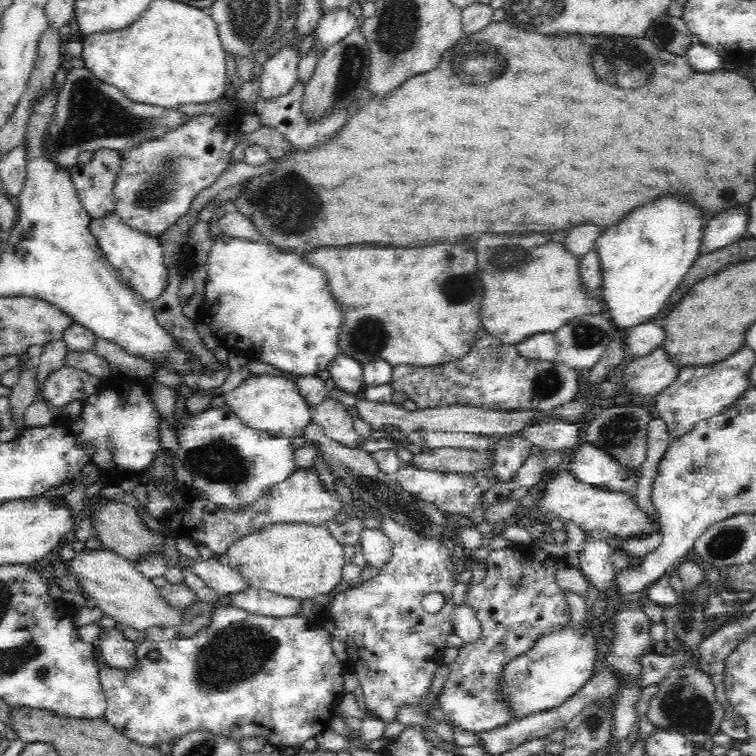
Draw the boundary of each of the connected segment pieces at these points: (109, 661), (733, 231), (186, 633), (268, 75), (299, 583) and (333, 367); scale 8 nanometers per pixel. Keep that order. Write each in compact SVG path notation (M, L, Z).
M100 627L100 630L100 654L106 665L131 671L136 664L136 642L126 639L122 631L115 627L111 629Z
M747 206L726 210L718 216L708 219L703 228L704 244L700 246L700 255L714 253L733 244L736 240L745 238L748 222Z
M228 595L219 596L214 604L194 600L194 603L182 610L182 622L176 626L177 636L192 638L204 626L210 624L212 610L216 605L230 605Z
M282 48L278 54L269 56L259 76L259 98L274 100L288 94L296 83L301 59L298 52L290 48Z
M274 524L233 542L224 554L224 562L238 571L248 587L264 589L296 600L326 594L342 580L343 545L332 537L325 525Z
M342 353L327 366L330 384L342 392L359 396L364 389L363 365Z

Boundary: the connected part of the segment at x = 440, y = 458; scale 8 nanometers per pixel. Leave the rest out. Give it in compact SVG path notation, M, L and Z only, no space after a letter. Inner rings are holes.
M440 448L414 454L411 466L427 471L476 472L477 469L488 468L488 462L488 451Z

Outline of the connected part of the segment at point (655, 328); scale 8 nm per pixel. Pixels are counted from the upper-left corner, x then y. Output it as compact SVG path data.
M649 321L625 330L626 355L638 359L661 346L665 333L660 323Z

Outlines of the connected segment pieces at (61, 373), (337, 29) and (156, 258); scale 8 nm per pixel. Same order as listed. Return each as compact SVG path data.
M63 366L50 374L42 388L42 397L52 406L64 407L75 400L86 401L98 388L97 376Z
M336 8L330 12L324 12L317 22L317 27L313 30L317 36L317 42L312 46L312 50L320 51L322 56L329 47L344 40L344 36L350 34L357 26L357 18L348 11L348 8Z
M108 213L103 218L91 219L89 228L108 263L112 264L133 292L147 304L162 296L162 292L168 286L169 271L164 263L164 252L159 239L130 228L117 213Z

